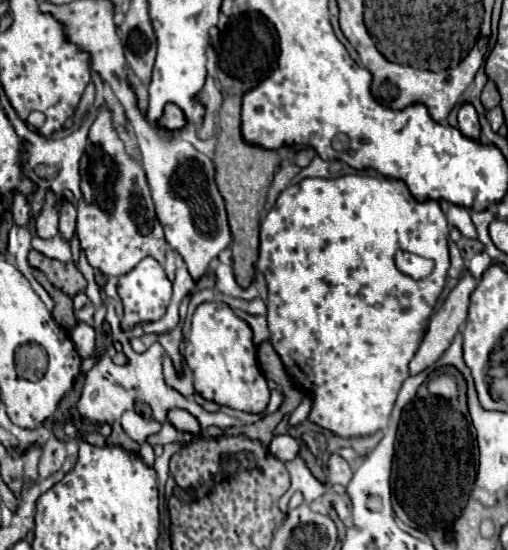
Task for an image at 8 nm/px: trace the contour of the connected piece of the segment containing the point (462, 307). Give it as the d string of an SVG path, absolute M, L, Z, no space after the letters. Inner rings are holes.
M466 274L450 292L442 308L432 316L426 336L410 362L410 376L416 376L428 366L432 366L448 350L448 346L452 344L454 336L460 330L460 324L464 324L466 320L468 300L474 288L476 288L476 280L470 274Z

